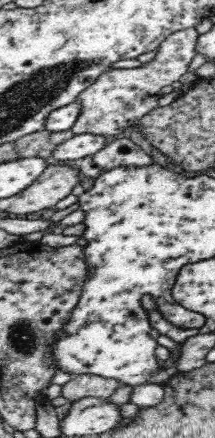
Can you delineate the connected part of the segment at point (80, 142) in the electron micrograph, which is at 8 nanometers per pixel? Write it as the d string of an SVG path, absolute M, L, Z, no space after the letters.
M84 133L80 135L73 135L71 139L68 139L65 143L53 148L52 155L58 160L64 161L64 159L80 160L98 151L102 150L108 145L111 138L103 135L94 135L90 133Z

